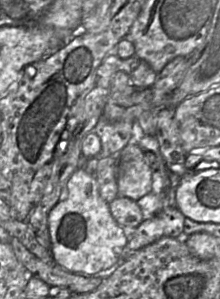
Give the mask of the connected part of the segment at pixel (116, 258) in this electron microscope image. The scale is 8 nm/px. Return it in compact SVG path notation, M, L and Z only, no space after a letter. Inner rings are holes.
M78 167L66 183L66 195L49 212L50 253L57 264L72 273L108 277L124 257L128 239L121 225L113 218L109 203L100 195L93 173Z

